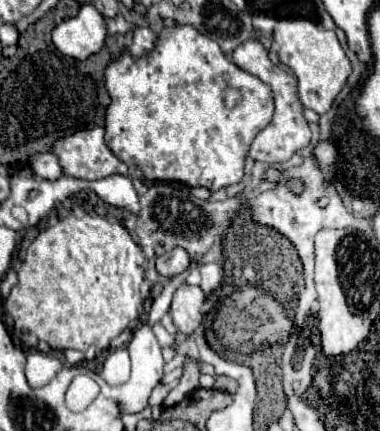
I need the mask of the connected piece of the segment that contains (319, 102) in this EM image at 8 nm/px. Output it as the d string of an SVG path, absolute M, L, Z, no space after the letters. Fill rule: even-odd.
M281 19L273 37L279 49L279 61L287 65L299 79L297 95L301 105L305 109L313 109L319 115L327 113L339 91L345 87L347 77L351 75L351 63L341 49L337 35L307 19Z

